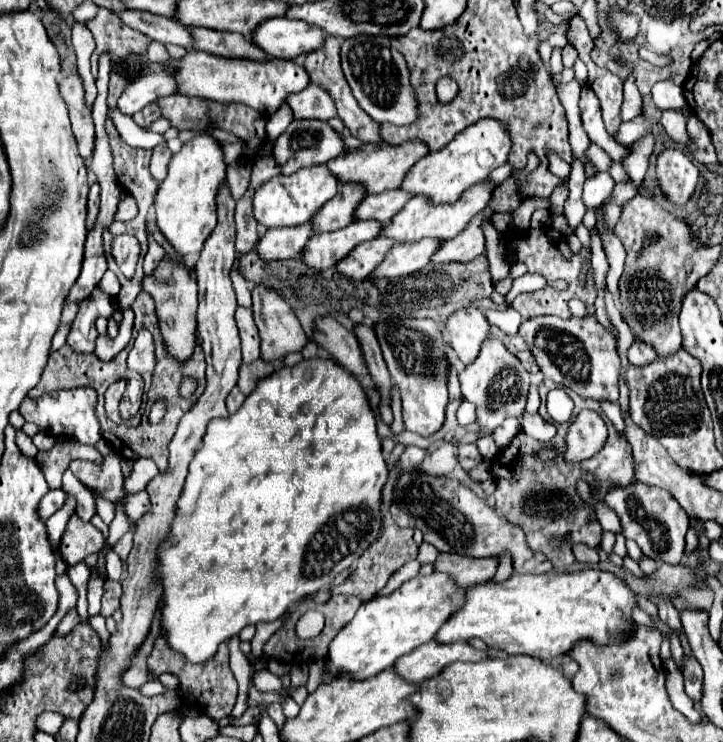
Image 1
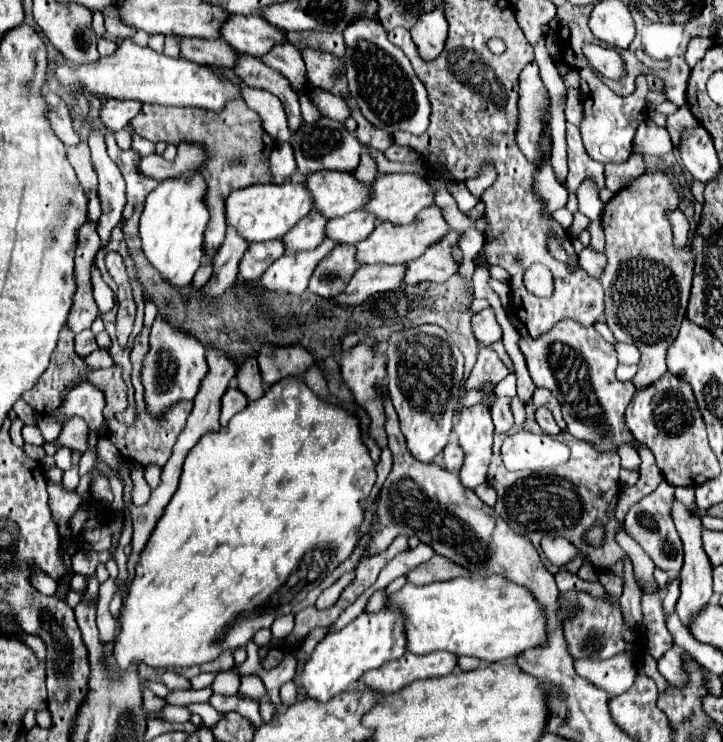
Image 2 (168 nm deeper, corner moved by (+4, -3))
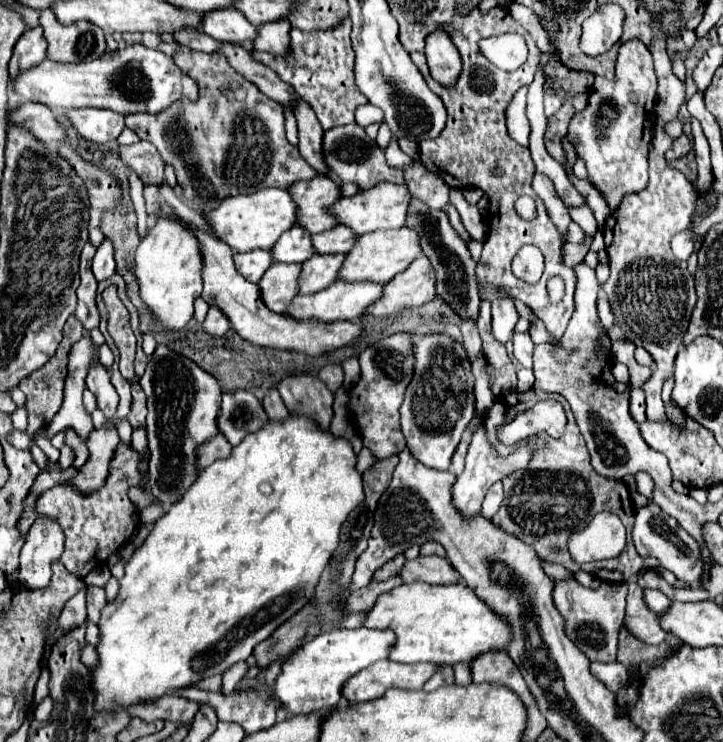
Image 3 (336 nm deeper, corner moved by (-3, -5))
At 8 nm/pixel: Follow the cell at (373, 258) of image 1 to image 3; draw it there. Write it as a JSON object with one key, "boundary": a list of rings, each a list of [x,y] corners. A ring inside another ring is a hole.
{"boundary":[[[314,254],[308,262],[302,264],[300,276],[300,294],[314,294],[332,286],[338,278],[338,272],[344,264],[346,254]]]}

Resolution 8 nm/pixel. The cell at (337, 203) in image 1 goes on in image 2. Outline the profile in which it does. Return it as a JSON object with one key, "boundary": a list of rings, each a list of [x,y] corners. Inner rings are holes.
{"boundary":[[[309,212],[299,224],[295,224],[281,240],[285,244],[287,252],[301,252],[301,250],[313,250],[317,248],[325,238],[325,216],[319,212]]]}

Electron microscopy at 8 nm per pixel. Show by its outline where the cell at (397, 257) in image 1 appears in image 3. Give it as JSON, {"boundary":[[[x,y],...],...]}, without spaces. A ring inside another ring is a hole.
{"boundary":[[[336,282],[316,294],[306,294],[306,296],[296,296],[296,302],[292,302],[292,306],[286,310],[286,314],[294,316],[294,318],[318,318],[324,322],[330,320],[358,320],[366,314],[366,308],[372,306],[376,302],[376,298],[380,298],[380,294],[384,292],[382,284],[376,282]]]}

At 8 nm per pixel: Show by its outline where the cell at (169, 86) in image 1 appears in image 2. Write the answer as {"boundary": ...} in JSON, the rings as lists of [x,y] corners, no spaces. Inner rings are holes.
{"boundary":[[[105,100],[101,102],[99,118],[111,132],[119,132],[133,120],[133,116],[137,116],[139,110],[141,102],[137,100]]]}

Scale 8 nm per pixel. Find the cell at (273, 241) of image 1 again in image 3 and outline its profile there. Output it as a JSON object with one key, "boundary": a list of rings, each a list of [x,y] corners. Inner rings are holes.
{"boundary":[[[252,250],[252,252],[244,252],[244,254],[236,252],[234,262],[236,262],[238,272],[246,280],[258,282],[262,278],[262,274],[268,270],[268,266],[272,264],[272,254],[270,254],[270,250]]]}

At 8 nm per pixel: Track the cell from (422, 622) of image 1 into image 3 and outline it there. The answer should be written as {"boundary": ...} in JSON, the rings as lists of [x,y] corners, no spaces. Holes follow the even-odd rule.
{"boundary":[[[364,626],[356,630],[326,630],[318,638],[314,638],[312,642],[306,642],[292,654],[292,658],[288,660],[288,666],[284,666],[284,674],[276,678],[276,698],[282,704],[286,704],[286,710],[290,714],[310,714],[326,706],[336,706],[338,698],[342,696],[342,686],[346,684],[346,680],[350,680],[354,674],[358,674],[360,670],[368,668],[378,660],[388,660],[394,640],[396,636],[392,630],[370,630]]]}

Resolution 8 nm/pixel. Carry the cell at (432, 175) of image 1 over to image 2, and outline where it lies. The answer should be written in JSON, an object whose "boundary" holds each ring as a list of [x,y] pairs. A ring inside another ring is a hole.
{"boundary":[[[381,174],[369,194],[369,202],[363,206],[365,212],[373,214],[379,222],[391,222],[391,224],[409,224],[425,206],[433,204],[433,190],[417,174]]]}

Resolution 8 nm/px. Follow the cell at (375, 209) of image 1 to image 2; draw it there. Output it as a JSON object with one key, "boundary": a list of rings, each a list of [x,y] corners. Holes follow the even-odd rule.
{"boundary":[[[365,210],[345,214],[341,218],[329,220],[325,226],[325,236],[339,244],[357,244],[369,236],[375,228],[375,218]]]}

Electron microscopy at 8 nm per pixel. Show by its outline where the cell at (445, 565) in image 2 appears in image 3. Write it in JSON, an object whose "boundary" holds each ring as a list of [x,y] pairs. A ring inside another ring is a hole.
{"boundary":[[[418,556],[416,560],[410,560],[404,564],[400,578],[406,584],[418,582],[418,580],[428,584],[456,584],[460,580],[460,574],[446,558]]]}

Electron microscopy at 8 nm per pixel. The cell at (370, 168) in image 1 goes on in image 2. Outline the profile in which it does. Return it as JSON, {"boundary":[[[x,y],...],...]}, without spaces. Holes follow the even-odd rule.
{"boundary":[[[315,172],[307,176],[305,186],[313,198],[315,210],[327,220],[361,210],[369,200],[369,188],[345,172]]]}

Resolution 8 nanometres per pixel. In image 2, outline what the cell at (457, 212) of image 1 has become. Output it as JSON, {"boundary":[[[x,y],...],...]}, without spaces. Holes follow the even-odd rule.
{"boundary":[[[429,206],[429,208],[421,210],[417,214],[417,220],[413,220],[413,224],[405,224],[405,226],[377,224],[375,230],[365,240],[361,240],[357,244],[357,264],[359,266],[365,266],[365,264],[405,264],[405,262],[421,256],[425,252],[425,248],[429,248],[431,244],[441,240],[441,236],[445,236],[447,232],[449,232],[449,224],[445,222],[445,218],[437,206]]]}

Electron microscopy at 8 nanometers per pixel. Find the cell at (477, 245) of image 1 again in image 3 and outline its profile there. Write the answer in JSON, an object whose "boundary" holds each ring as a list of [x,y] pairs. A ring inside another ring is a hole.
{"boundary":[[[420,256],[404,274],[396,274],[392,282],[384,286],[382,298],[368,308],[368,314],[384,316],[394,314],[400,308],[420,306],[436,298],[436,270],[426,256]]]}

